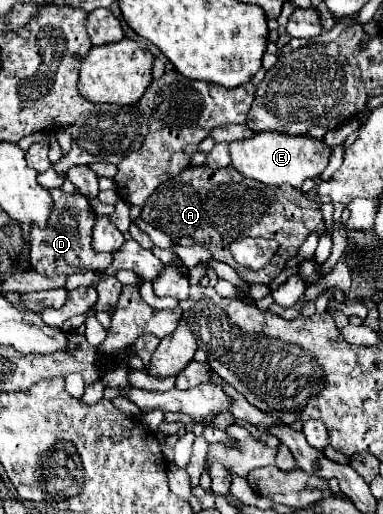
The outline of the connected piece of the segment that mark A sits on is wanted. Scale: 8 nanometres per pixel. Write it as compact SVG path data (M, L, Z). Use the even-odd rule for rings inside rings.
M205 165L199 167L187 167L187 171L181 171L179 175L175 175L173 179L161 183L161 187L157 187L157 191L151 193L151 197L147 199L147 203L143 205L141 211L141 219L145 223L149 223L151 227L167 233L175 243L189 247L189 245L199 245L205 247L207 251L211 251L215 261L223 261L227 265L231 265L237 275L247 281L247 283L271 283L285 267L285 261L293 255L299 253L299 247L303 245L303 241L307 239L307 235L311 231L319 231L321 235L325 233L325 223L321 217L321 209L319 209L319 201L317 199L309 199L305 197L299 189L289 187L289 185L263 185L257 183L253 179L247 179L243 175L239 175L239 171L235 171L231 165L225 169L209 169ZM237 237L263 237L263 239L275 239L279 243L277 253L273 255L273 259L269 261L269 267L263 267L259 271L255 271L255 277L249 277L249 269L241 267L235 263L235 259L231 257L229 251L229 243Z

